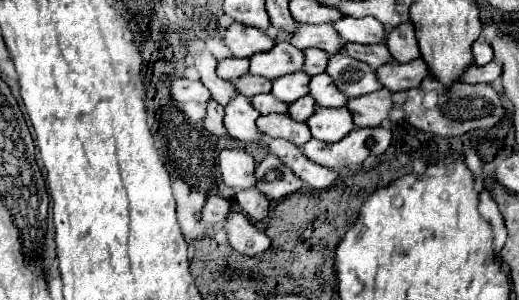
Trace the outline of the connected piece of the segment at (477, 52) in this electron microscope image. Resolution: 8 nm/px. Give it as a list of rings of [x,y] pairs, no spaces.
[[[478,37],[476,43],[472,45],[472,55],[474,55],[474,63],[476,65],[486,65],[492,61],[492,47],[484,41],[484,37]]]

